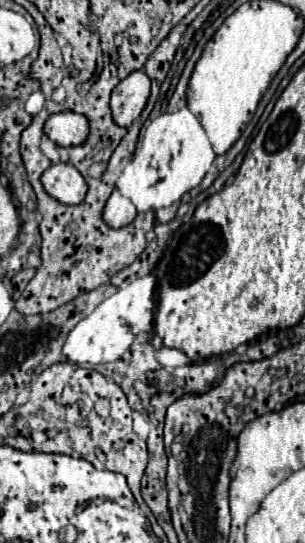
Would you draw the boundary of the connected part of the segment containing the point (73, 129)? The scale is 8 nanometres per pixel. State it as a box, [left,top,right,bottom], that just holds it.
[44,111,88,147]

